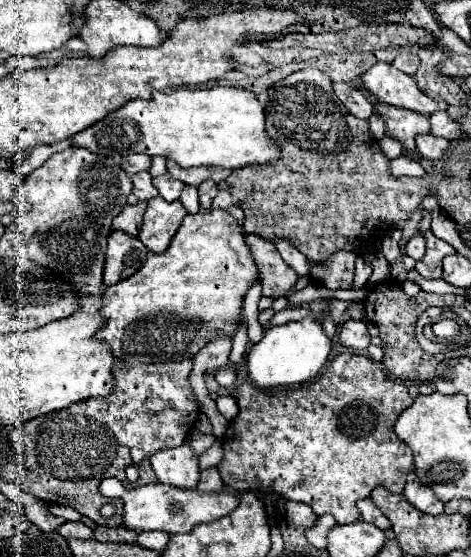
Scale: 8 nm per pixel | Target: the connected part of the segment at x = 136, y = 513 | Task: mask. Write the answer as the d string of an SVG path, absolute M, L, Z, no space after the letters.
M116 478L104 480L100 484L100 492L104 496L118 496L124 500L122 526L134 532L162 530L168 534L186 534L192 532L192 528L198 524L212 522L222 518L224 514L230 514L230 510L234 510L238 504L238 496L232 492L202 494L198 490L174 490L172 486L162 486L162 484L148 484L148 486L126 490Z

